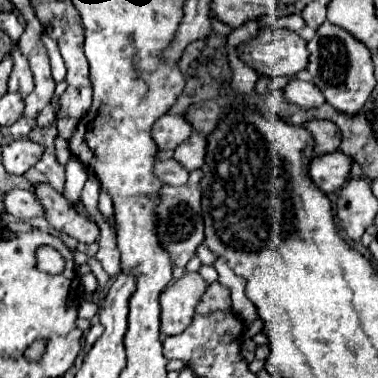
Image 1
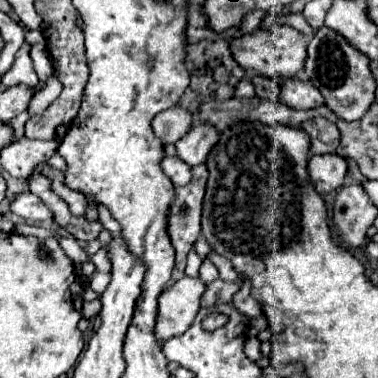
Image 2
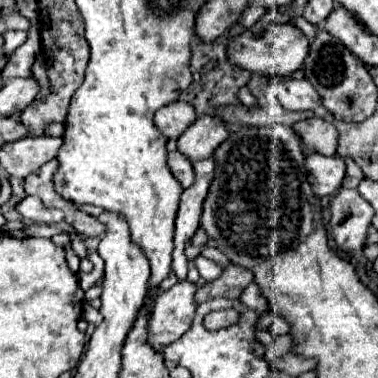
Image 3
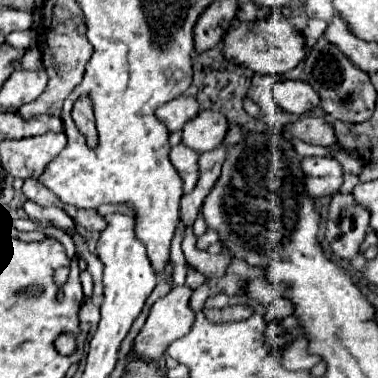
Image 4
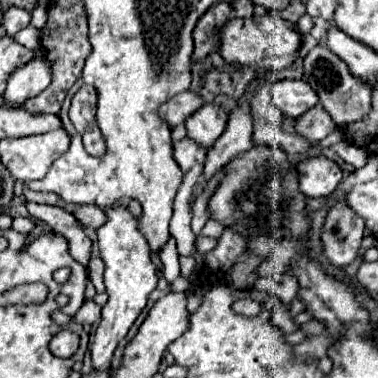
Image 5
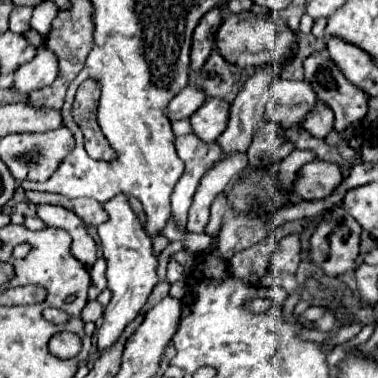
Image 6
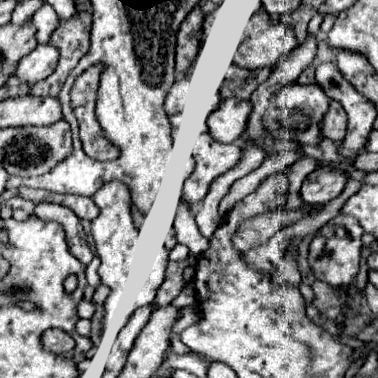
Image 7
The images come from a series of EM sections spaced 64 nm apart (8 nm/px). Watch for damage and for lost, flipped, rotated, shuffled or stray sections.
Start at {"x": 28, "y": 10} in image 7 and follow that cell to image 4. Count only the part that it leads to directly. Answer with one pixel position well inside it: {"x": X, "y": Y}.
{"x": 8, "y": 21}

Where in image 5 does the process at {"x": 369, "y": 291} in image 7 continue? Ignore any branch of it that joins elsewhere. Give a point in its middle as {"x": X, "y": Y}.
{"x": 375, "y": 276}

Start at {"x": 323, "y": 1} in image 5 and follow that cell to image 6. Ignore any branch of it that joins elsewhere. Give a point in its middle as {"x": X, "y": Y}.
{"x": 331, "y": 0}

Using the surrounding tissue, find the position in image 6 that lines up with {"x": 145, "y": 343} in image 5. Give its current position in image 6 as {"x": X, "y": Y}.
{"x": 145, "y": 343}

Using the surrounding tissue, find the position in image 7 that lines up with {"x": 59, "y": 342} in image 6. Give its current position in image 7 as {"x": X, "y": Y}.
{"x": 47, "y": 337}

